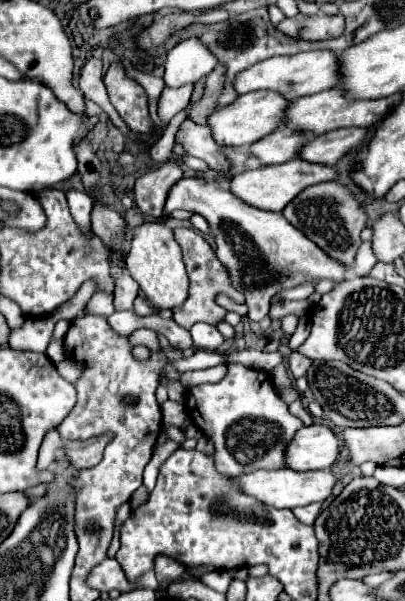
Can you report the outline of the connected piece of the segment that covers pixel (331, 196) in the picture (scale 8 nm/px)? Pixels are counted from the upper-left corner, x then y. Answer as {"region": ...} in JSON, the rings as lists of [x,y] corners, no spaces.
{"region":[[[320,182],[306,188],[282,210],[292,226],[302,230],[312,242],[316,242],[328,256],[350,266],[360,246],[360,232],[366,226],[366,214],[352,194],[338,182]]]}

